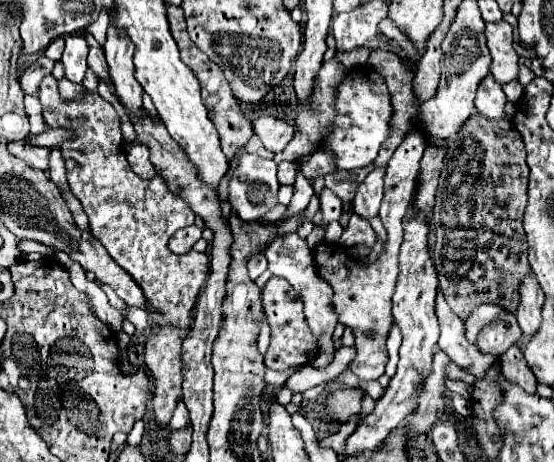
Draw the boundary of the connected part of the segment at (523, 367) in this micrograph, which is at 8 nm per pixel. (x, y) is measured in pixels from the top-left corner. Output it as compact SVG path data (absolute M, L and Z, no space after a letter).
M514 345L504 355L500 355L500 361L502 361L502 375L506 377L508 383L520 385L526 393L536 393L538 381L536 381L534 373L528 369L522 349L518 345Z

